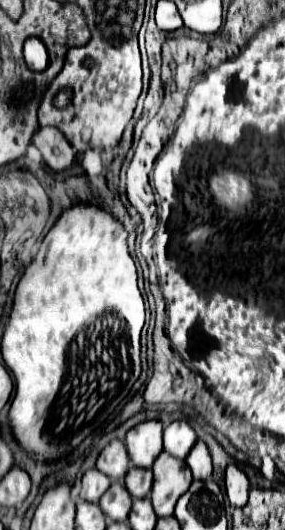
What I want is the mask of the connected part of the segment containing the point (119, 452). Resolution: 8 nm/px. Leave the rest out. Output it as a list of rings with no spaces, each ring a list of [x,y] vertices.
[[[112,440],[98,456],[96,468],[102,474],[106,474],[112,482],[122,482],[128,470],[128,452],[126,452],[124,442]]]

